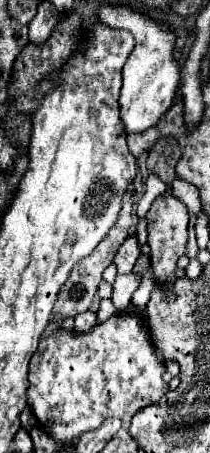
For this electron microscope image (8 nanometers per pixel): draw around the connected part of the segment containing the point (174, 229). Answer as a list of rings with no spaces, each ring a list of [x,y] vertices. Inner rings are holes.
[[[167,188],[165,194],[157,196],[149,214],[147,214],[147,224],[149,224],[149,248],[151,248],[151,264],[155,270],[155,278],[163,282],[167,288],[173,286],[175,280],[175,266],[177,260],[185,254],[185,244],[187,244],[187,226],[189,226],[189,214],[187,208],[183,206],[181,200],[177,200],[171,194],[171,188]]]

